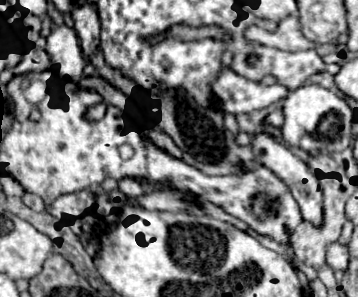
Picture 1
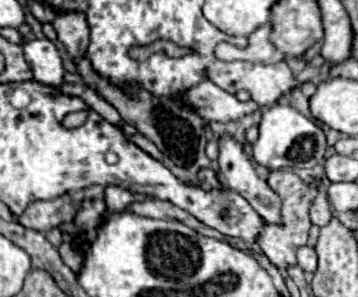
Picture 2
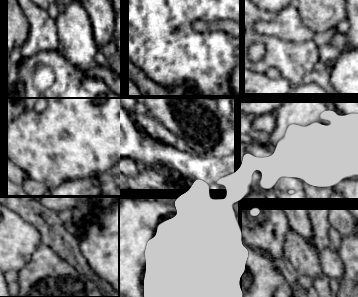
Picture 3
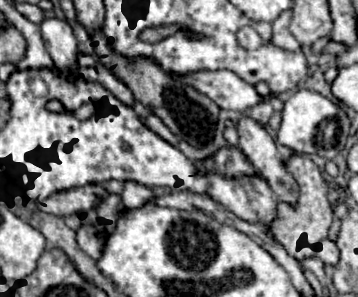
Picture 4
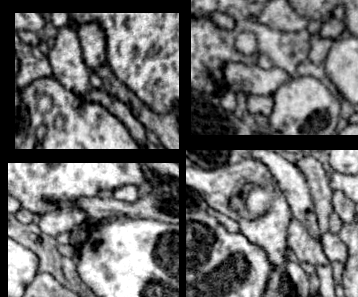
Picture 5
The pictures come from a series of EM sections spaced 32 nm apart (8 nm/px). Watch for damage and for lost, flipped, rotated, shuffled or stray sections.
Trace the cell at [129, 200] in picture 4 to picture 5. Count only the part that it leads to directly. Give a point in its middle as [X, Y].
[127, 194]

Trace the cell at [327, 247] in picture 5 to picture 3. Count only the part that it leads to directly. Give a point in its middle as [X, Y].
[333, 266]

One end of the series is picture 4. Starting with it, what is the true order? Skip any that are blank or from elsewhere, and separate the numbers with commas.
4, 2, 1, 3, 5

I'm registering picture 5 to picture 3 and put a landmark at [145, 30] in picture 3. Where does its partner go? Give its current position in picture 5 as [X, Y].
[136, 48]

